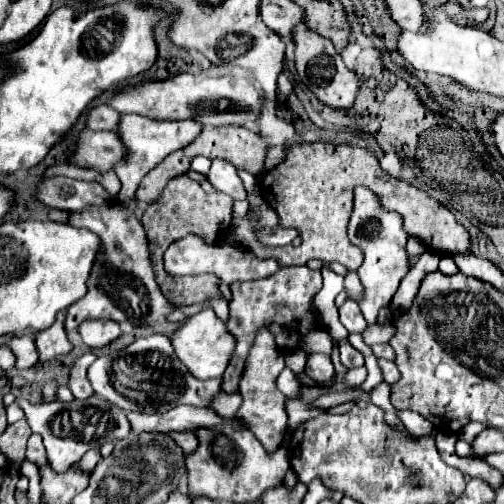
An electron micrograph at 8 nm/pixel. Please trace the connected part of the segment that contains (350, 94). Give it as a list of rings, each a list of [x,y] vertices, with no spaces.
[[[296,30],[292,36],[292,42],[294,42],[294,64],[298,70],[300,82],[306,84],[312,90],[312,94],[326,106],[350,108],[358,92],[358,76],[344,66],[338,54],[334,54],[332,42],[312,30]]]

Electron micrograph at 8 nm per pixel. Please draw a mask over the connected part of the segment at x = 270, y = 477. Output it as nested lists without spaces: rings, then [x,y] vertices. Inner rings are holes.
[[[218,424],[218,428],[196,428],[194,434],[198,438],[198,448],[192,454],[186,454],[190,496],[208,496],[230,502],[256,502],[264,490],[278,486],[286,476],[286,448],[278,448],[274,454],[268,454],[248,430],[236,430],[230,424]]]

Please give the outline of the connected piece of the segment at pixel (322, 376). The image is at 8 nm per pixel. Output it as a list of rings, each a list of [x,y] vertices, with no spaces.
[[[308,354],[308,362],[306,362],[306,368],[304,372],[314,378],[314,380],[330,380],[334,376],[334,366],[330,362],[330,358],[326,354]]]

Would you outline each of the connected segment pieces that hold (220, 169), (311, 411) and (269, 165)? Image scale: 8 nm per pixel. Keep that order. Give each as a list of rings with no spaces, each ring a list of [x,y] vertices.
[[[212,160],[212,166],[206,174],[206,180],[218,190],[224,192],[228,196],[232,196],[234,200],[244,200],[244,186],[242,180],[236,174],[236,168],[226,162],[226,160]]]
[[[288,398],[286,400],[286,412],[288,412],[288,428],[296,430],[300,424],[304,424],[308,418],[314,418],[318,414],[322,414],[324,410],[316,410],[310,404],[304,404],[300,400]]]
[[[275,146],[268,149],[265,165],[264,165],[264,172],[273,169],[276,165],[278,165],[286,156],[286,148],[285,146]]]

